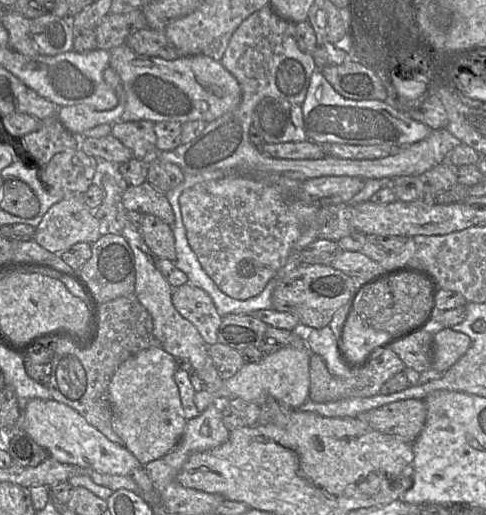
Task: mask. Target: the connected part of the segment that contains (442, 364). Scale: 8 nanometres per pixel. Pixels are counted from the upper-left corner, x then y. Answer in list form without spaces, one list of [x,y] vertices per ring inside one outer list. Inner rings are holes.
[[[444,328],[434,334],[431,369],[445,373],[469,349],[470,338],[451,328]]]

